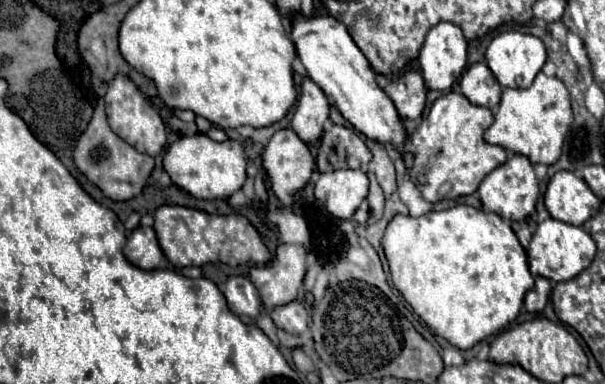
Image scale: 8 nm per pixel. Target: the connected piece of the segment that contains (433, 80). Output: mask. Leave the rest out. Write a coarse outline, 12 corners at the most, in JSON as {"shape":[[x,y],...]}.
{"shape":[[439,22],[419,52],[431,90],[449,90],[467,66],[459,26]]}

